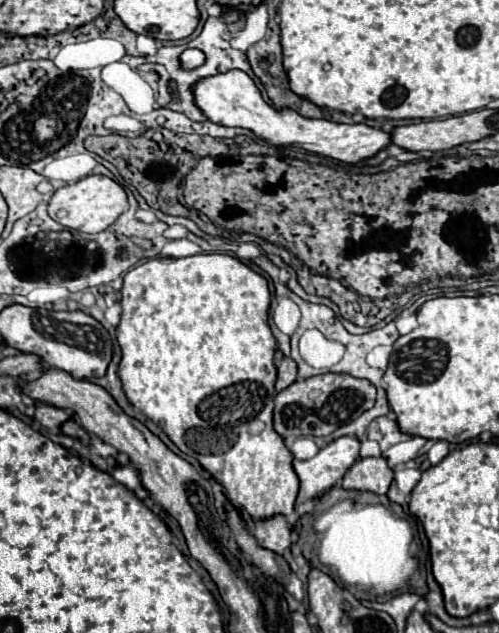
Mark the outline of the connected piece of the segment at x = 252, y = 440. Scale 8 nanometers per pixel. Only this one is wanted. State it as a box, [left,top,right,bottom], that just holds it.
[117,254,299,518]

